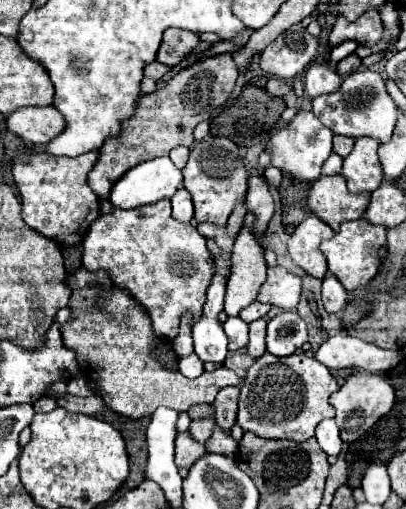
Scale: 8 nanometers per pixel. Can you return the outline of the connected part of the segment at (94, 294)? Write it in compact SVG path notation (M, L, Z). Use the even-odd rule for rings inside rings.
M87 286L71 292L71 320L61 326L63 344L77 354L81 374L91 380L107 408L127 418L151 416L159 406L171 406L185 412L195 402L213 402L217 392L227 386L241 386L241 378L217 366L199 378L187 378L177 370L165 368L155 356L157 334L147 310L119 288Z

